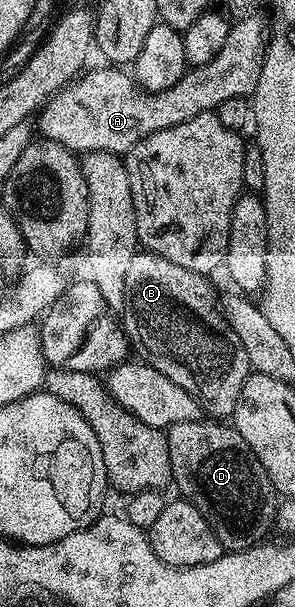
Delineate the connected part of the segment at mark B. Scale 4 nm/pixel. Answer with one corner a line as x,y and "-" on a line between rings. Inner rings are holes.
137,250
136,256
132,258
130,265
126,269
126,293
124,294
124,306
122,308
122,326
124,334
128,336
129,344
135,350
137,347
145,355
141,356
147,360
150,366
158,369
158,373
170,377
170,381
174,381
174,385
182,385
182,389
186,389
186,393
190,393
194,398
200,400
205,408
212,407
213,413
216,414
213,416
228,417
236,408
236,402
242,393
242,385
248,379
250,368
246,349
242,349
242,341
238,337
238,333
234,333
234,329
228,324
228,318
222,310
221,296
219,294
216,296
216,287
211,283
212,281
209,276
199,275
190,269
182,269
182,265
174,265
174,261
170,261
161,255
155,255
152,251

